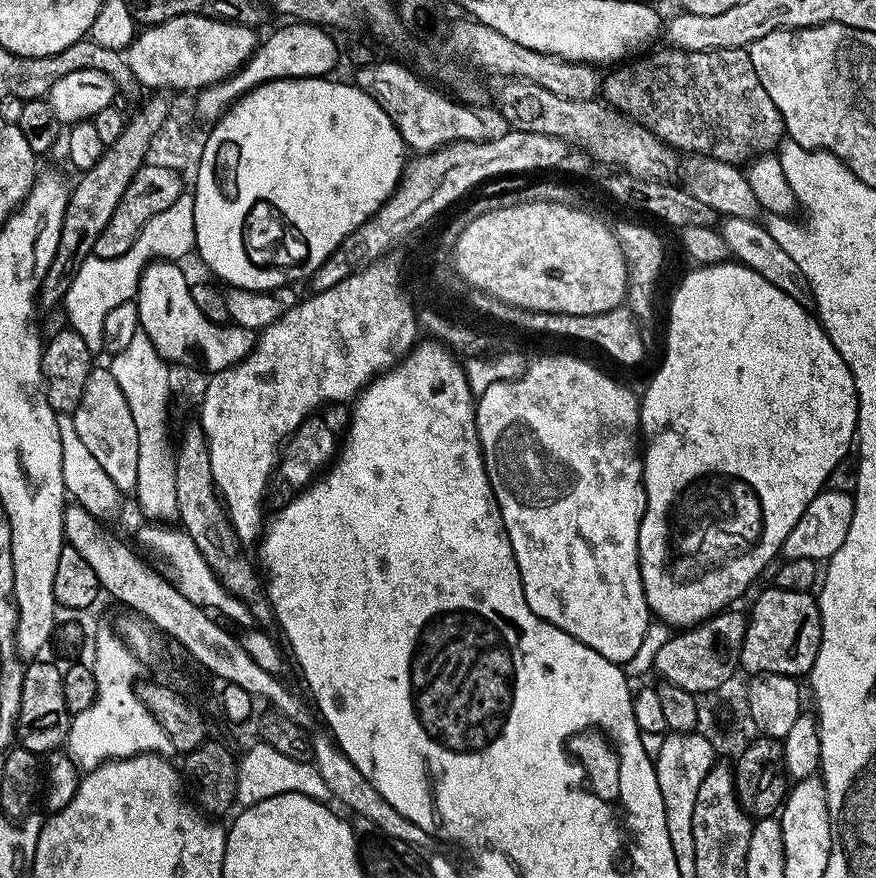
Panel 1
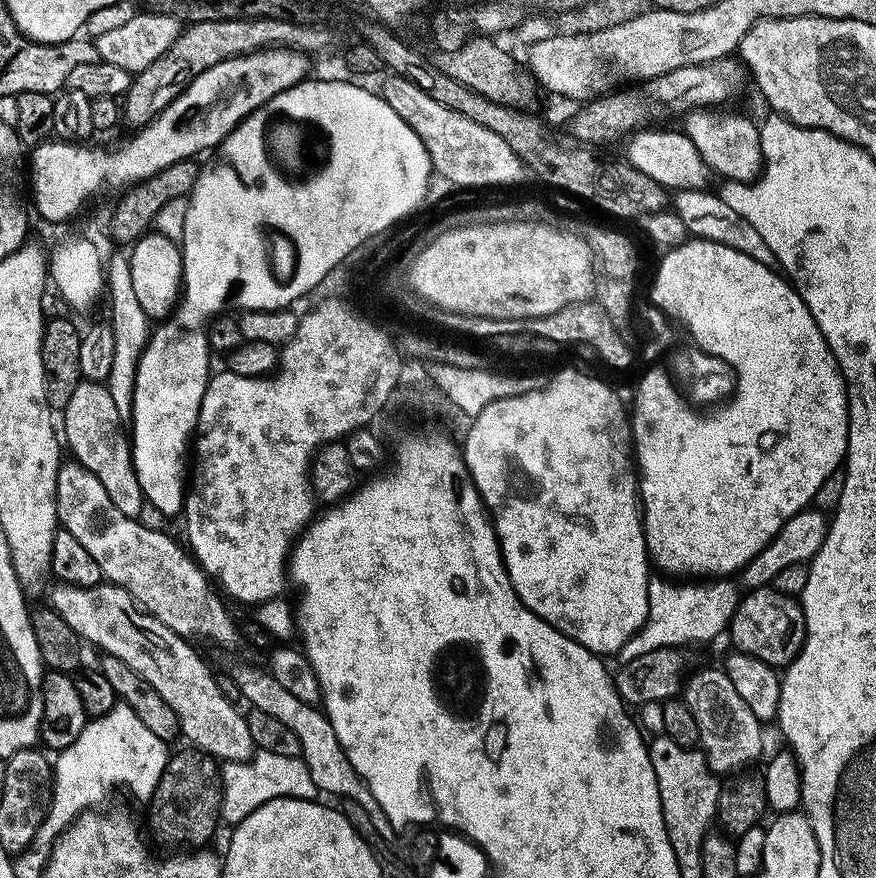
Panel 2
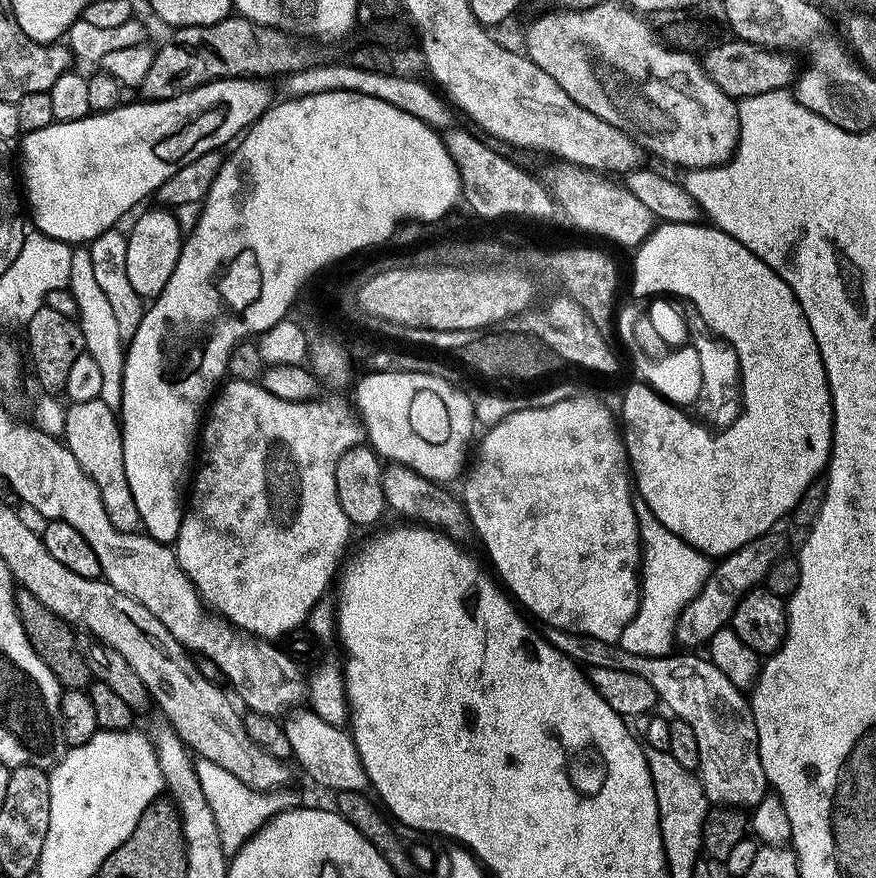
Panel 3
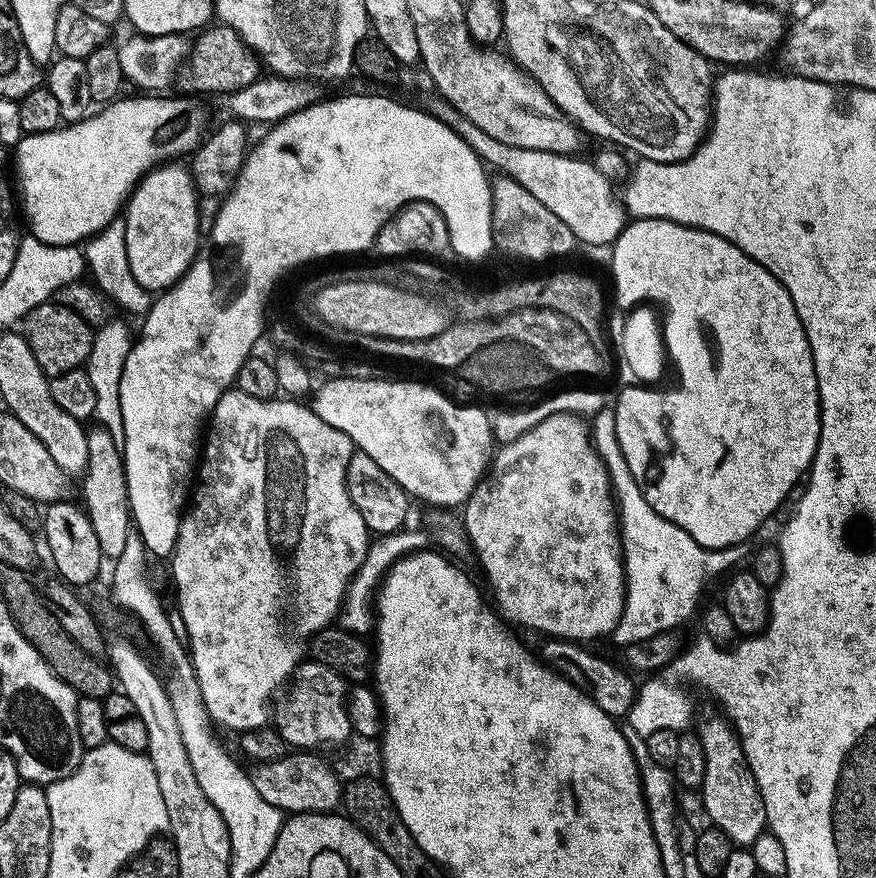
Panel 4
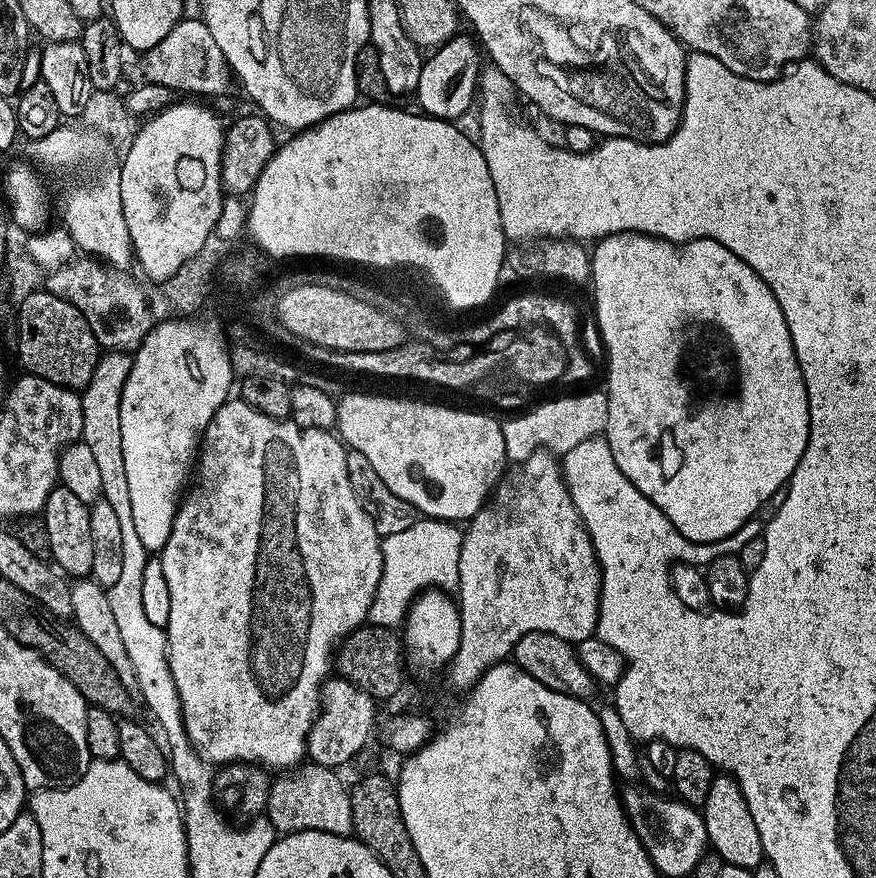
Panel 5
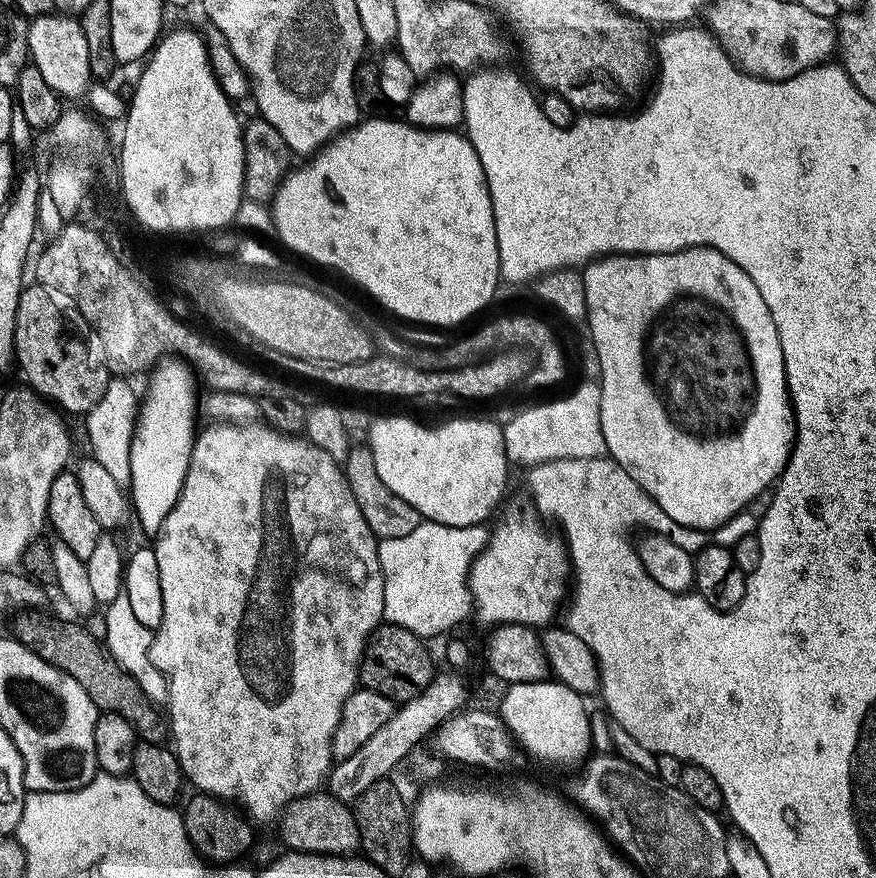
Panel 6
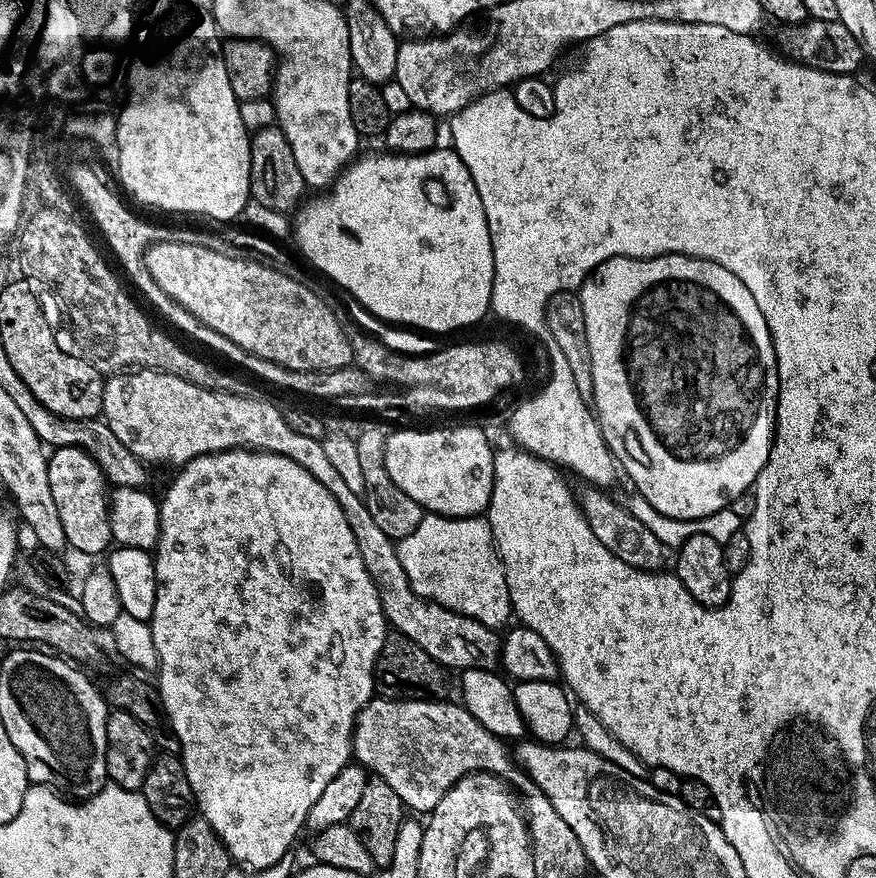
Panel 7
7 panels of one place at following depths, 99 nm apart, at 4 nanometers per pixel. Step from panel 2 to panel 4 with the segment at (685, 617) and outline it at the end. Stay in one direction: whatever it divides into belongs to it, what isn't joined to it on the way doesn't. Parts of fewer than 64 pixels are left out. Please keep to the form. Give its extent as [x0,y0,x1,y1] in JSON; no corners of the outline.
[609,458,751,647]

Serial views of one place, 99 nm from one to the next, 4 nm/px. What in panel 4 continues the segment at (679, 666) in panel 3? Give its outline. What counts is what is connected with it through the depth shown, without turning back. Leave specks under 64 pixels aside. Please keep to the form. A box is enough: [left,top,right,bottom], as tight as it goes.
[698,717,767,848]

